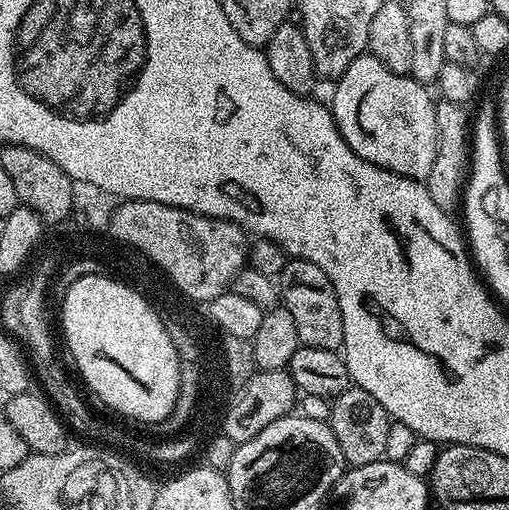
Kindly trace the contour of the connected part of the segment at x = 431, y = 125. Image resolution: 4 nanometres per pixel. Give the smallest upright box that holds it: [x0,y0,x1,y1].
[329,55,437,179]

